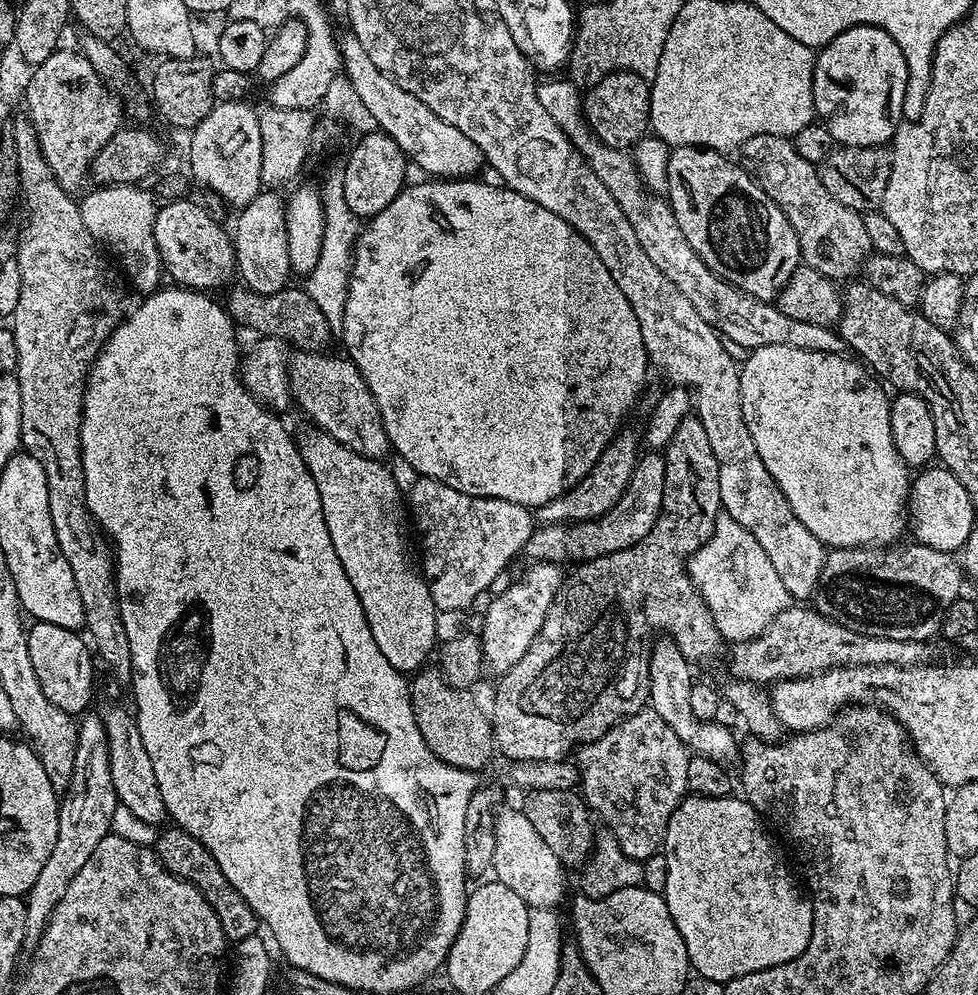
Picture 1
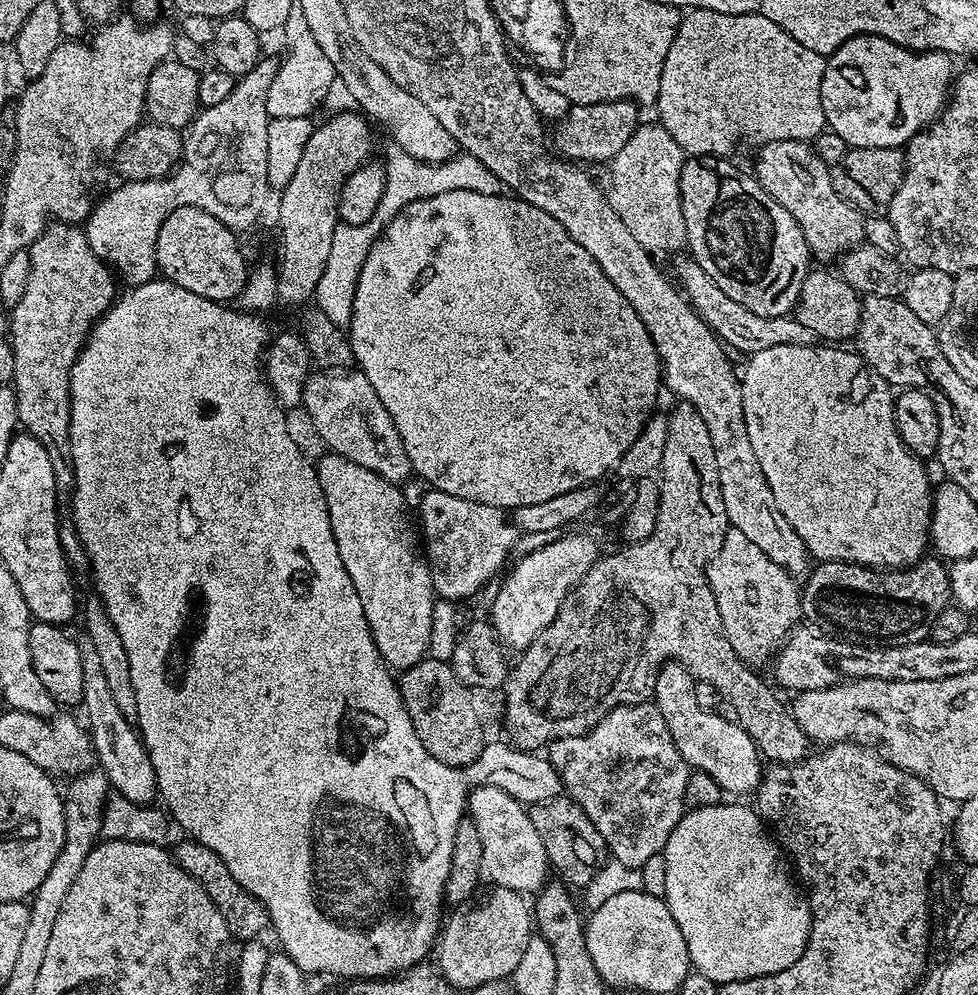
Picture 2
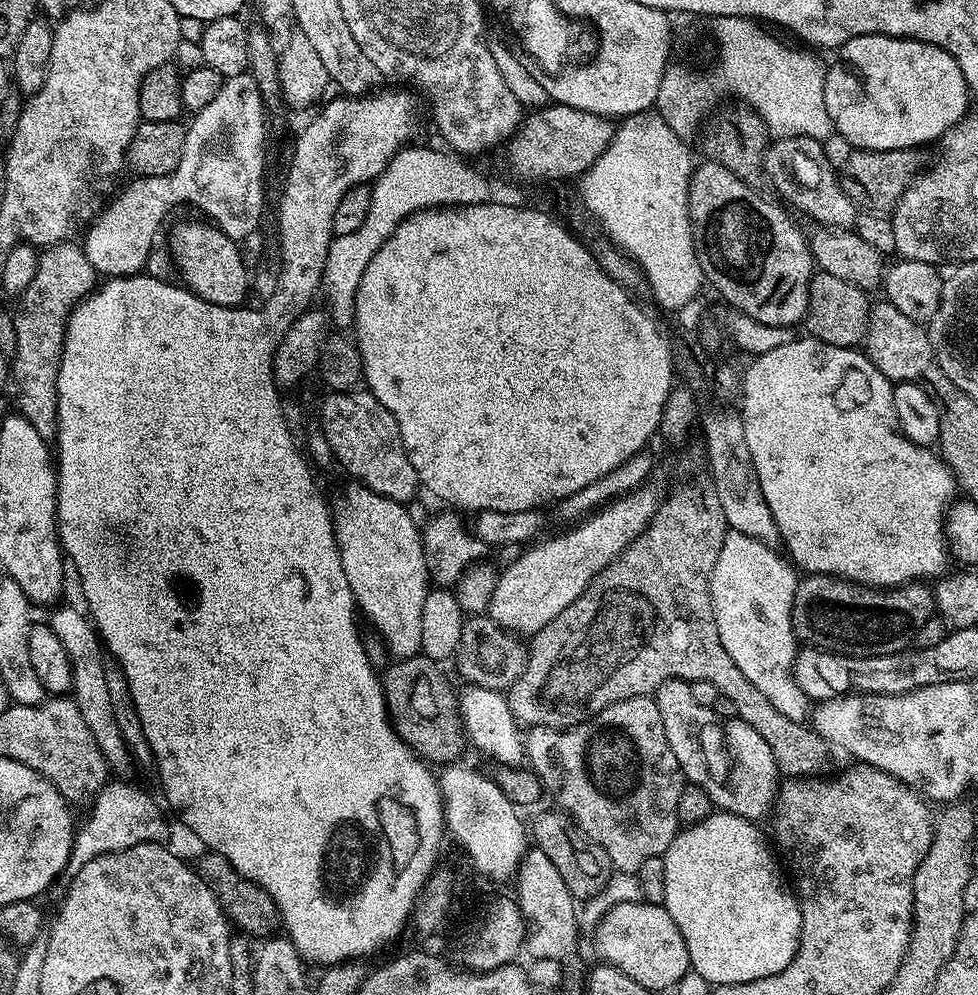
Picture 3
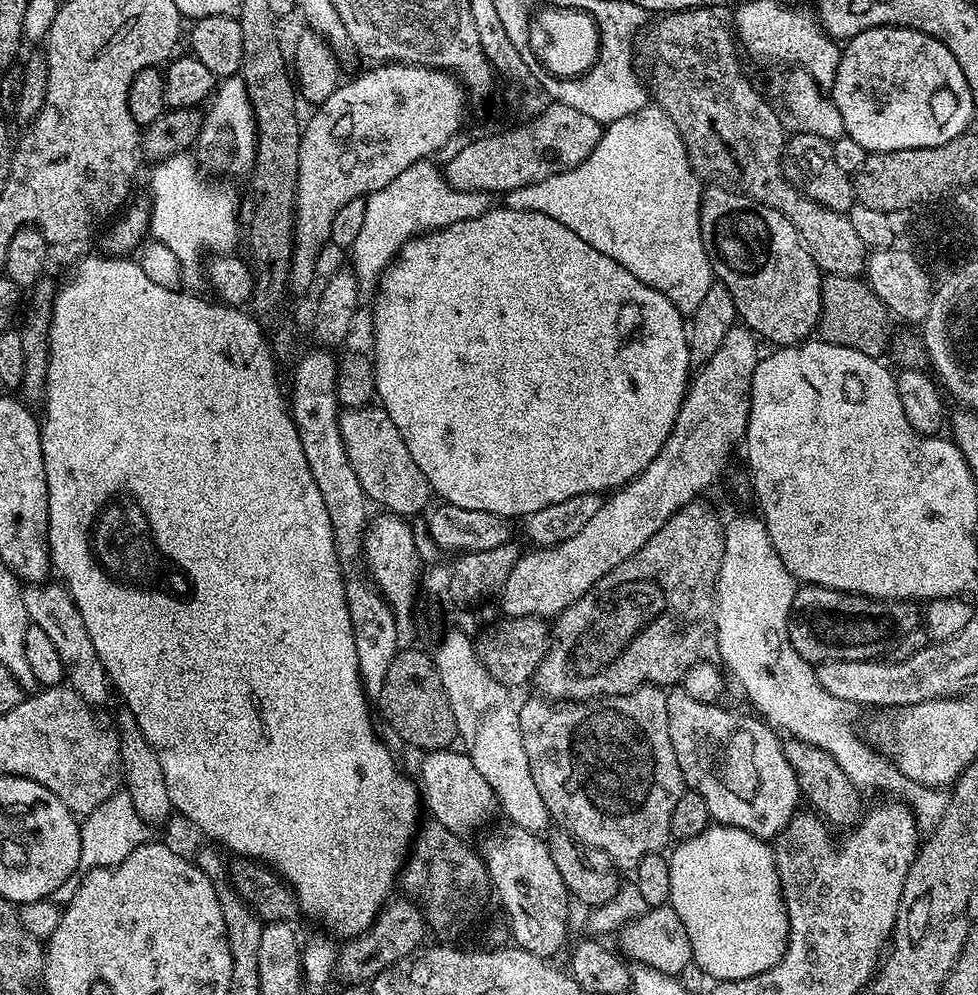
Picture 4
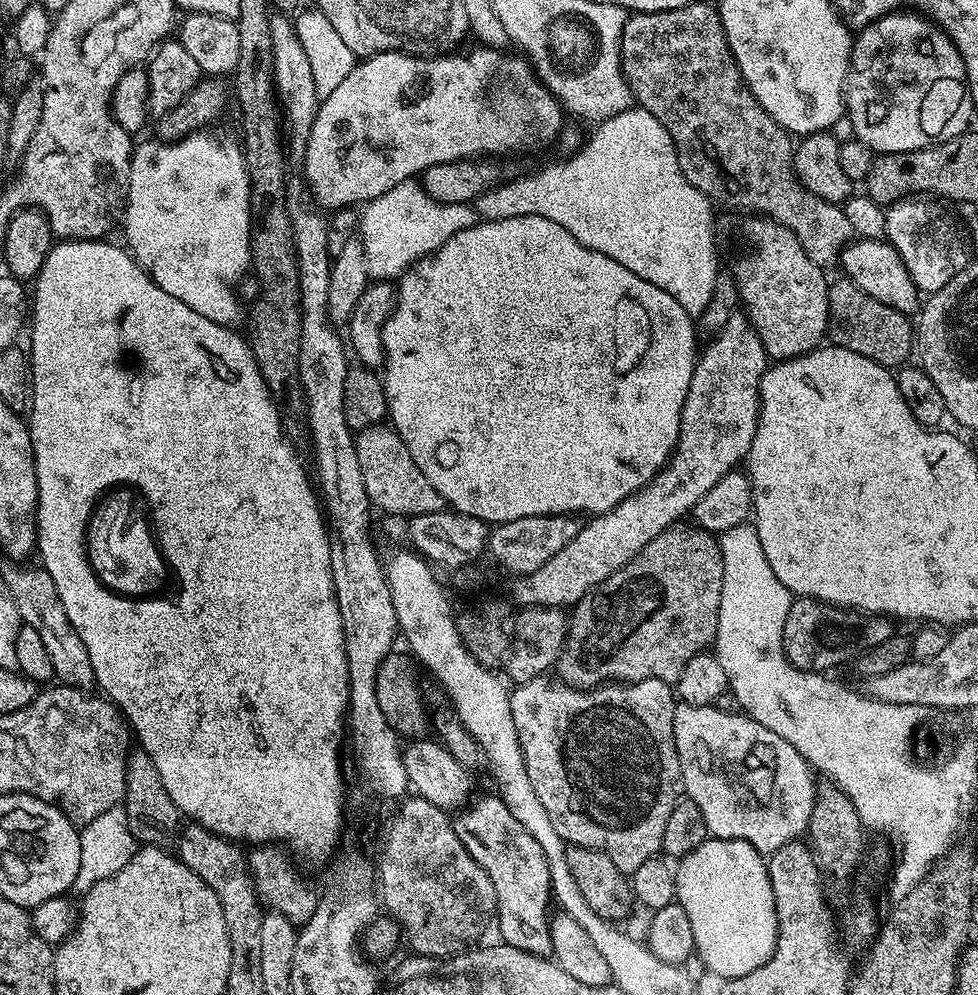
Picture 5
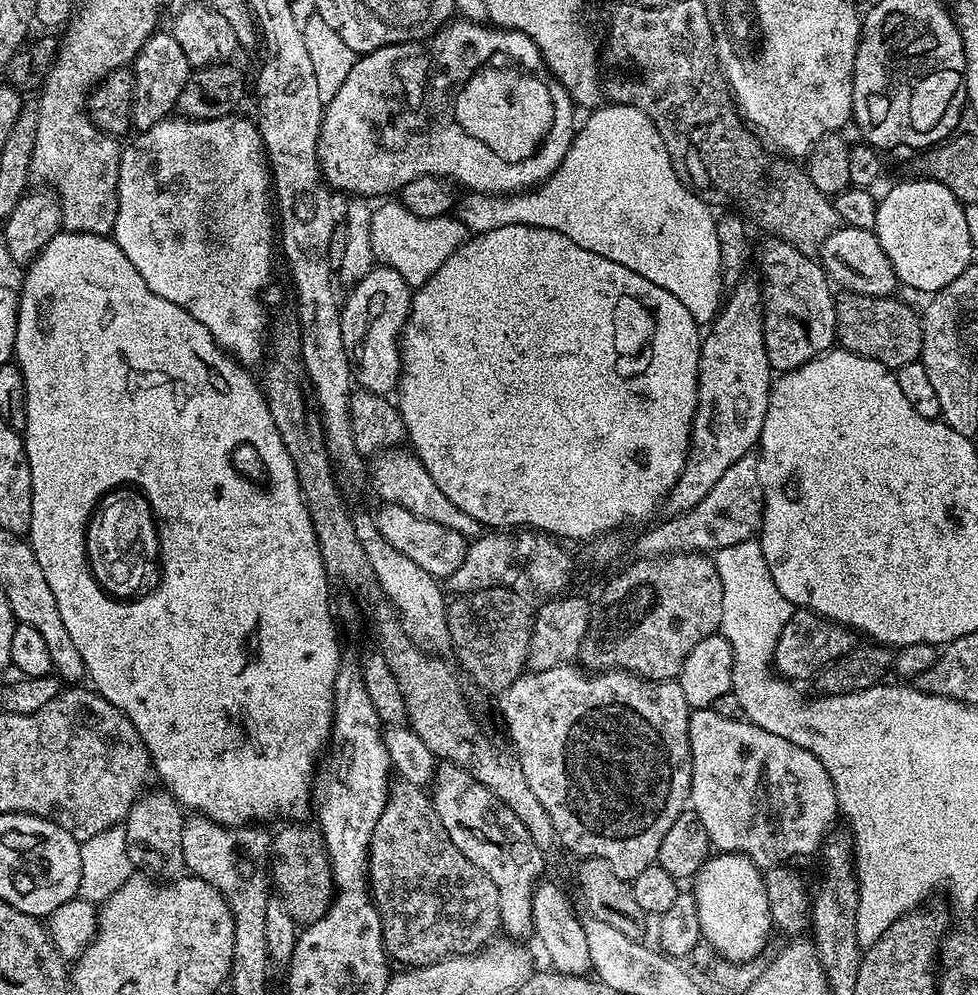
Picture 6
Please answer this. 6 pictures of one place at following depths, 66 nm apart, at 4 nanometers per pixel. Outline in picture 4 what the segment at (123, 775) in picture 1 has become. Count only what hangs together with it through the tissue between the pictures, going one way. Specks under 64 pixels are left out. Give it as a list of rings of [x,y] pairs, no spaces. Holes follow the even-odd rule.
[[[45,582],[23,589],[24,605],[29,621],[38,626],[50,638],[54,650],[58,650],[58,658],[62,660],[64,678],[67,687],[77,692],[90,706],[104,704],[110,696],[110,681],[102,662],[98,658],[98,650],[94,650],[94,642],[90,642],[90,634],[86,634],[86,624],[82,622],[82,614],[72,600],[72,595],[63,583]]]

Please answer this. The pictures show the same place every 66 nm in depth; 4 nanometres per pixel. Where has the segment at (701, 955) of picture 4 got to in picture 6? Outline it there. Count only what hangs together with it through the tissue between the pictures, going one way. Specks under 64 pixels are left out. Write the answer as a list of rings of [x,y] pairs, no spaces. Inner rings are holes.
[[[717,851],[708,857],[705,863],[696,872],[696,885],[690,888],[691,895],[696,897],[698,906],[698,922],[700,935],[709,941],[717,957],[728,962],[752,962],[752,959],[768,944],[768,931],[773,931],[774,925],[770,906],[766,898],[764,872],[750,858],[740,852]]]

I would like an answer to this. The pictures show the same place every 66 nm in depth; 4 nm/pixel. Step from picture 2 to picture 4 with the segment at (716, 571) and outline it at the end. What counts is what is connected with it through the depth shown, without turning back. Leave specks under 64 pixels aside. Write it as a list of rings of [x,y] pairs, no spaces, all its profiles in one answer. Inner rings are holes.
[[[759,515],[727,521],[724,553],[716,579],[719,663],[731,679],[733,676],[740,683],[739,691],[746,700],[748,695],[749,702],[757,708],[755,711],[773,729],[788,732],[784,734],[791,739],[826,750],[842,768],[842,774],[857,788],[873,788],[876,792],[889,792],[892,798],[902,798],[921,825],[935,825],[944,813],[945,793],[906,779],[891,759],[885,758],[861,737],[860,741],[849,726],[853,705],[844,704],[827,692],[818,682],[813,665],[807,664],[798,650],[794,650],[788,637],[788,615],[797,587],[798,581],[786,566],[782,566],[782,558],[778,558]]]

